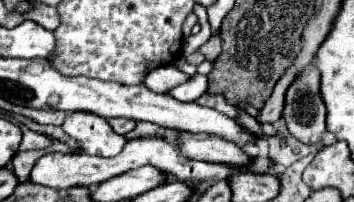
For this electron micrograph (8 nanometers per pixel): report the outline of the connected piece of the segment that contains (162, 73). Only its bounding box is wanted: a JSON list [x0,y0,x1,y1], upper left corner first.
[144,65,188,93]

